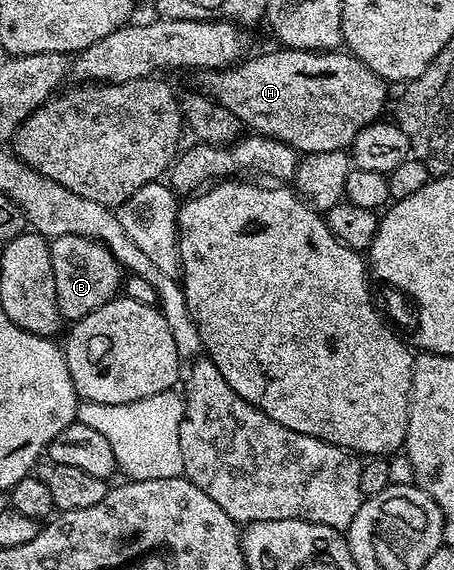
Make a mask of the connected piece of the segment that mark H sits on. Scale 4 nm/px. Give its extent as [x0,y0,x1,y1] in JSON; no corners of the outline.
[196,49,388,156]

